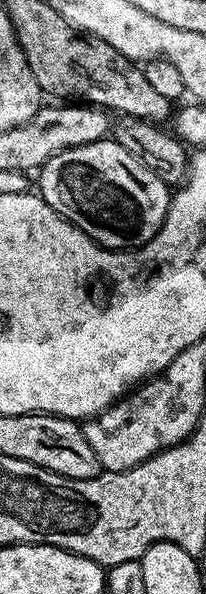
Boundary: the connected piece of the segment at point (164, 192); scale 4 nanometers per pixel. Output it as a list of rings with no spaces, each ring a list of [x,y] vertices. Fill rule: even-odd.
[[[112,138],[96,140],[55,154],[39,169],[41,199],[94,242],[110,250],[142,248],[163,226],[171,199],[170,185],[127,154]]]

